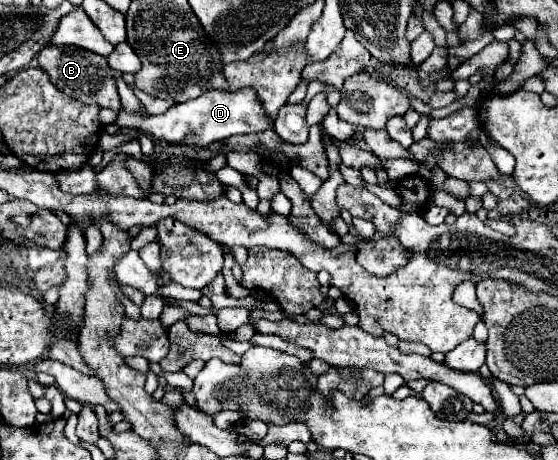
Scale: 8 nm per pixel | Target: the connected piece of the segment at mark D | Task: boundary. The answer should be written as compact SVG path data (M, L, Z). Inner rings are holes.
M241 88L235 92L209 90L195 100L175 104L161 116L137 116L137 114L129 114L122 110L119 112L115 124L121 127L147 130L153 136L163 138L167 142L187 142L187 144L195 144L195 146L207 146L215 140L223 140L233 134L253 134L253 132L273 129L273 124L263 112L263 106L253 88Z

